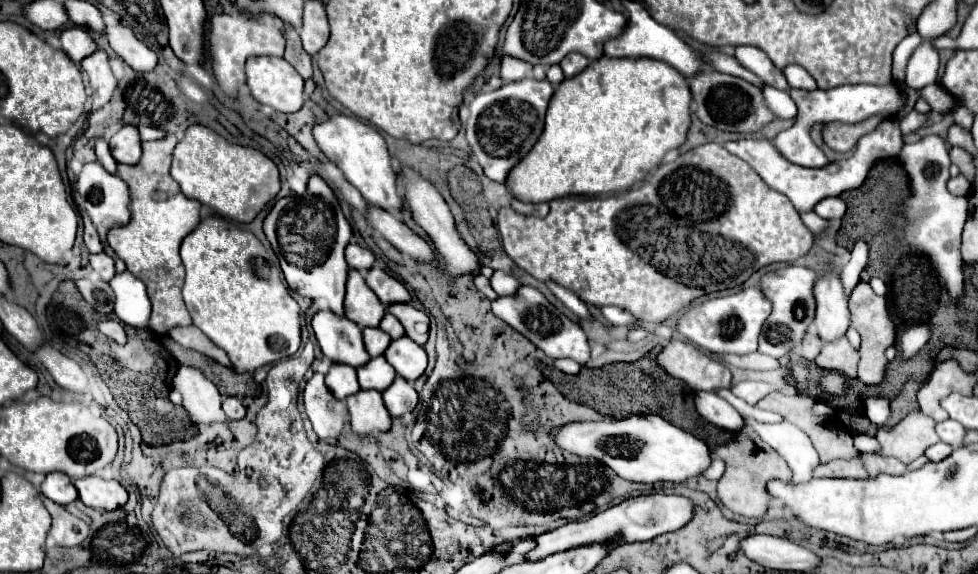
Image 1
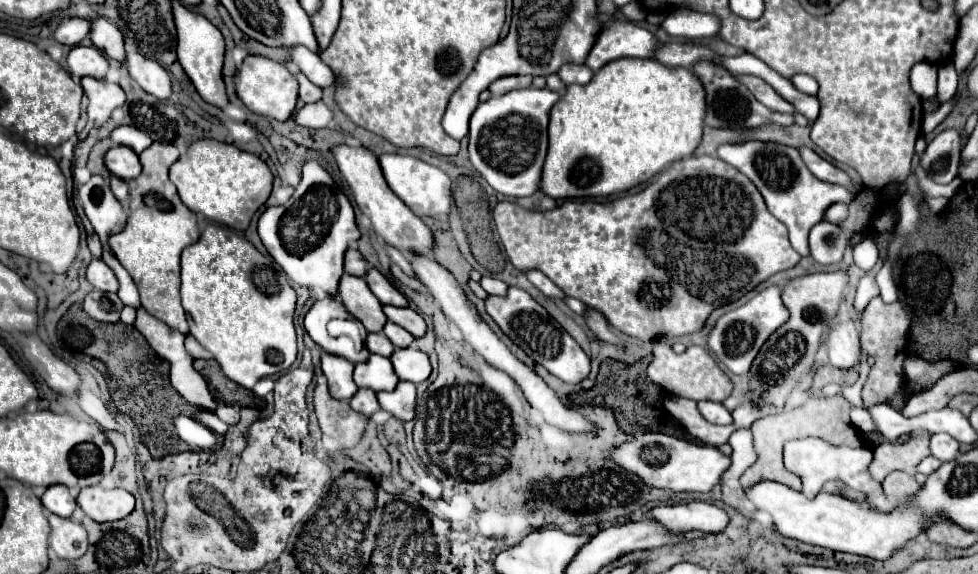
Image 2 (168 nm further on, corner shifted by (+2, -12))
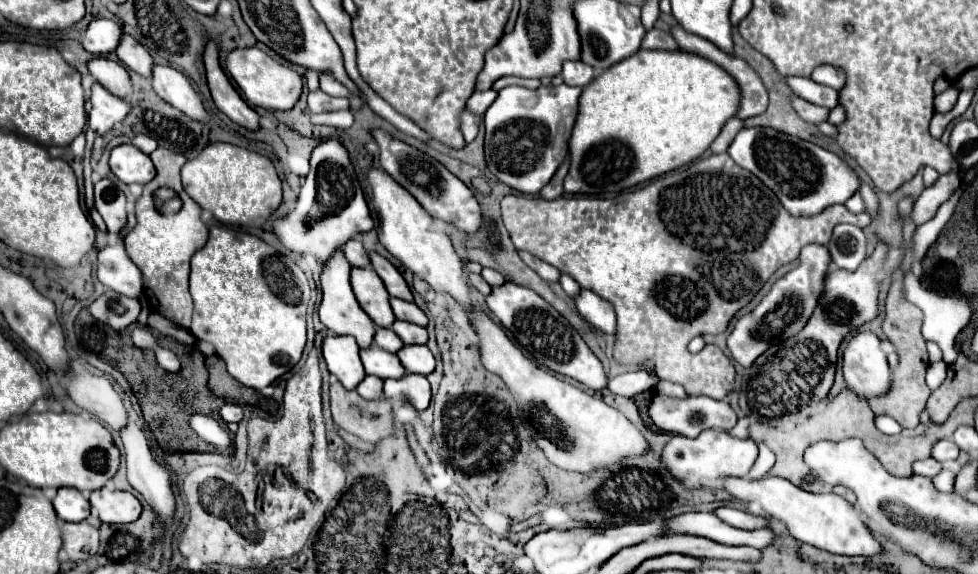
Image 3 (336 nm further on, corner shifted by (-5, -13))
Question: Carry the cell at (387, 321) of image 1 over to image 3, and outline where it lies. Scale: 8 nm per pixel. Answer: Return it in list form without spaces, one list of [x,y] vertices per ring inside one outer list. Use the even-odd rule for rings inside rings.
[[[394,321],[392,331],[402,339],[404,345],[424,345],[428,341],[428,333],[424,327],[406,321]]]

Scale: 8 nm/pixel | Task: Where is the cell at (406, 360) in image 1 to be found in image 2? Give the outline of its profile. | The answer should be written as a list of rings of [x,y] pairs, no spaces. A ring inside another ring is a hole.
[[[413,346],[395,348],[395,352],[391,354],[391,362],[393,362],[393,368],[395,368],[399,380],[409,380],[413,384],[419,384],[419,382],[427,380],[431,374],[429,356]]]

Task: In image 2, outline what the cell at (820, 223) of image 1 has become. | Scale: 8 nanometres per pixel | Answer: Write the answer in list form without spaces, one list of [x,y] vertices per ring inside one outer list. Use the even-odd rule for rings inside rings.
[[[821,220],[811,228],[809,248],[811,248],[811,256],[819,264],[827,266],[827,264],[841,262],[847,246],[849,246],[849,236],[841,230],[841,226]]]

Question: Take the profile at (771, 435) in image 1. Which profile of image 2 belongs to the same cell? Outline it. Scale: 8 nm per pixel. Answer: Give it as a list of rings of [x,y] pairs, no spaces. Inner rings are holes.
[[[805,438],[805,440],[791,440],[785,444],[785,466],[787,470],[795,472],[803,480],[803,494],[807,498],[815,498],[815,494],[821,492],[823,484],[829,480],[847,480],[847,486],[853,490],[861,490],[865,494],[867,504],[873,510],[893,510],[895,504],[887,500],[881,482],[873,480],[869,476],[869,464],[873,459],[873,451],[867,448],[849,448],[849,446],[833,446],[821,438]]]

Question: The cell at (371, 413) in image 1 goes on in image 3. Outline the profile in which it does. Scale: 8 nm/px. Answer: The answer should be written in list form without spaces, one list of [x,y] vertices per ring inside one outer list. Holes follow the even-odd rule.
[[[368,375],[358,387],[356,387],[358,395],[362,395],[364,399],[382,399],[384,393],[382,393],[382,379],[378,377],[372,377]]]

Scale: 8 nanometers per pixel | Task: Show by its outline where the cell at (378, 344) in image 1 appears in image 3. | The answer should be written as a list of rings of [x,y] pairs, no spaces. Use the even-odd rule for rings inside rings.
[[[378,327],[376,329],[376,335],[374,335],[374,345],[378,345],[380,349],[384,351],[390,351],[390,353],[396,353],[402,349],[402,341],[398,339],[398,335],[394,335],[392,329],[382,329]]]

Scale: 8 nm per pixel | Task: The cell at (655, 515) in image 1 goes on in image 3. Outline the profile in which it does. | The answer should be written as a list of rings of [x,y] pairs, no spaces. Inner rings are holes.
[[[718,507],[718,509],[714,509],[714,515],[718,519],[722,519],[724,523],[738,527],[738,529],[762,529],[766,525],[766,519],[750,515],[746,511],[732,509],[732,507]]]

